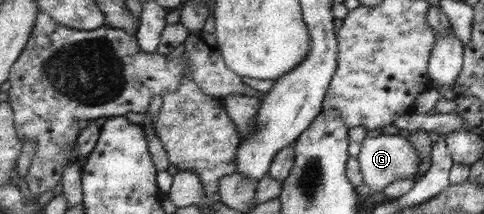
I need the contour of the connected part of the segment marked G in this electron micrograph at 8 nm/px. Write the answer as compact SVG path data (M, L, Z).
M406 134L377 135L366 137L359 147L356 156L364 184L374 192L380 192L384 186L395 180L413 178L417 171L417 154L414 147L407 141Z

